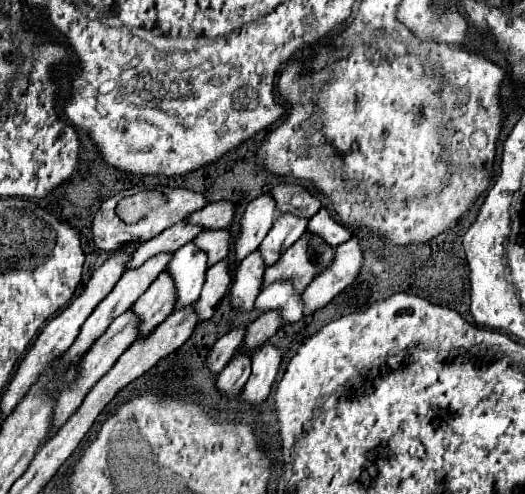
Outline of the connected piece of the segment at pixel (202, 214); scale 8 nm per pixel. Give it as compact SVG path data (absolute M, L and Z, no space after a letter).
M214 201L188 217L190 223L200 223L204 229L226 229L234 219L236 207L230 201Z

